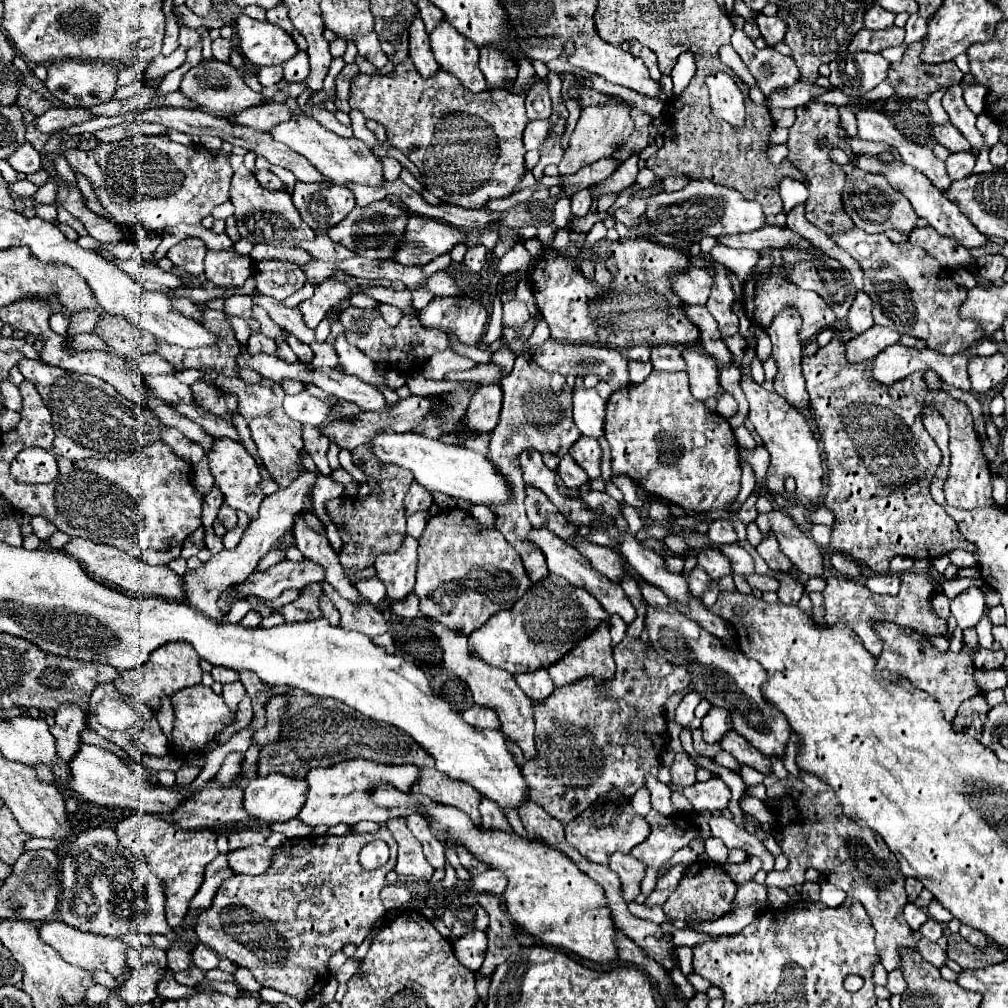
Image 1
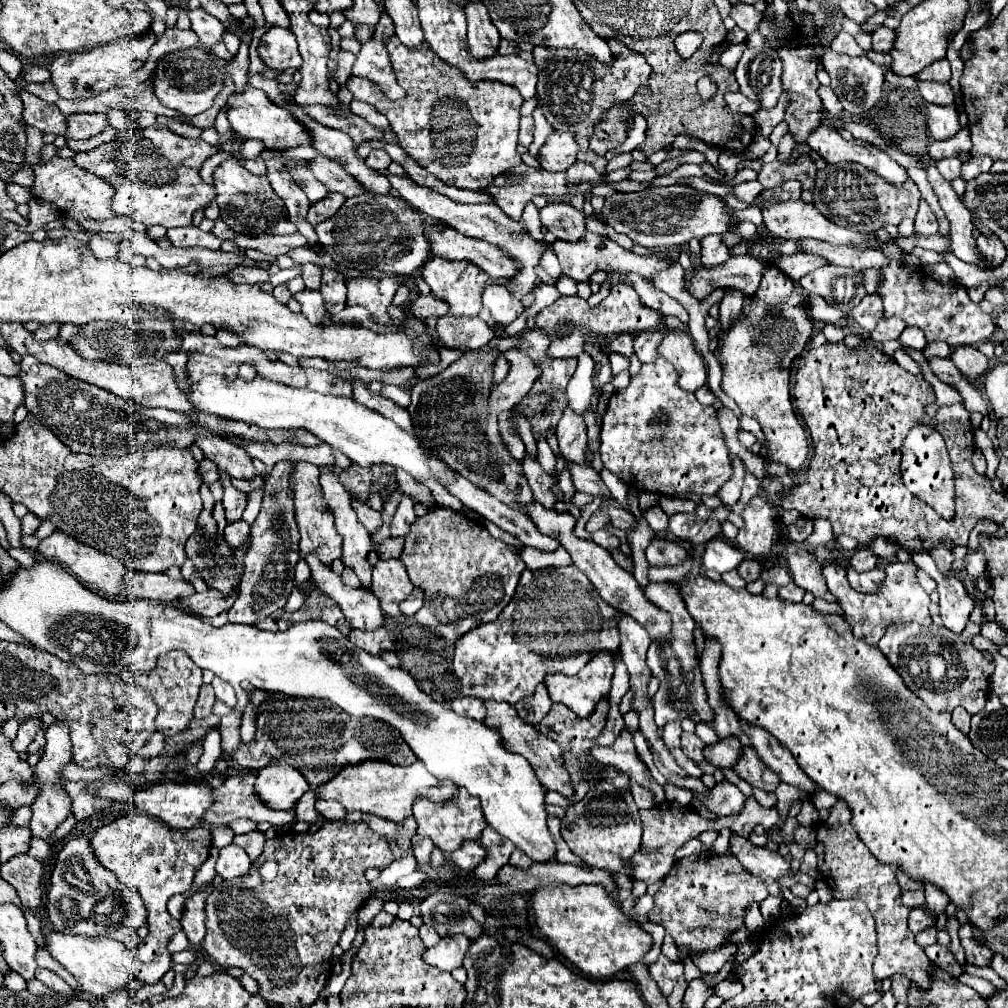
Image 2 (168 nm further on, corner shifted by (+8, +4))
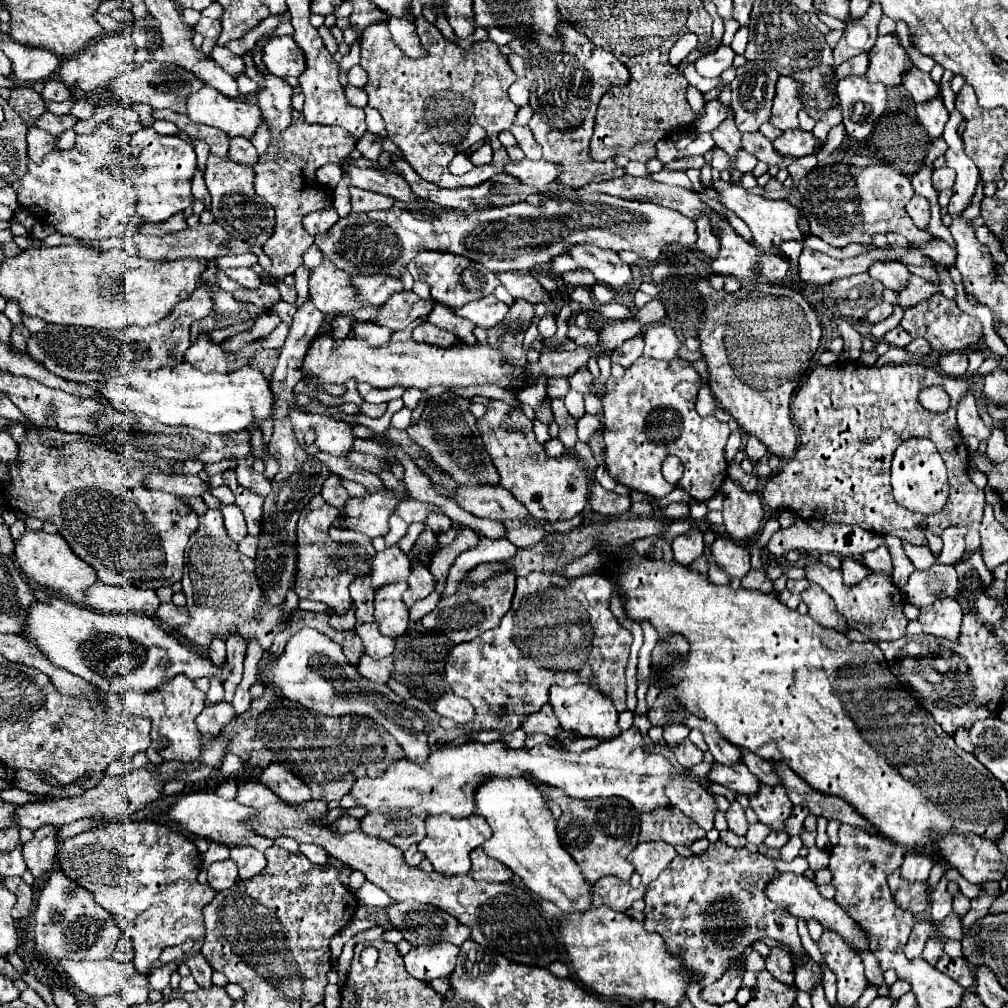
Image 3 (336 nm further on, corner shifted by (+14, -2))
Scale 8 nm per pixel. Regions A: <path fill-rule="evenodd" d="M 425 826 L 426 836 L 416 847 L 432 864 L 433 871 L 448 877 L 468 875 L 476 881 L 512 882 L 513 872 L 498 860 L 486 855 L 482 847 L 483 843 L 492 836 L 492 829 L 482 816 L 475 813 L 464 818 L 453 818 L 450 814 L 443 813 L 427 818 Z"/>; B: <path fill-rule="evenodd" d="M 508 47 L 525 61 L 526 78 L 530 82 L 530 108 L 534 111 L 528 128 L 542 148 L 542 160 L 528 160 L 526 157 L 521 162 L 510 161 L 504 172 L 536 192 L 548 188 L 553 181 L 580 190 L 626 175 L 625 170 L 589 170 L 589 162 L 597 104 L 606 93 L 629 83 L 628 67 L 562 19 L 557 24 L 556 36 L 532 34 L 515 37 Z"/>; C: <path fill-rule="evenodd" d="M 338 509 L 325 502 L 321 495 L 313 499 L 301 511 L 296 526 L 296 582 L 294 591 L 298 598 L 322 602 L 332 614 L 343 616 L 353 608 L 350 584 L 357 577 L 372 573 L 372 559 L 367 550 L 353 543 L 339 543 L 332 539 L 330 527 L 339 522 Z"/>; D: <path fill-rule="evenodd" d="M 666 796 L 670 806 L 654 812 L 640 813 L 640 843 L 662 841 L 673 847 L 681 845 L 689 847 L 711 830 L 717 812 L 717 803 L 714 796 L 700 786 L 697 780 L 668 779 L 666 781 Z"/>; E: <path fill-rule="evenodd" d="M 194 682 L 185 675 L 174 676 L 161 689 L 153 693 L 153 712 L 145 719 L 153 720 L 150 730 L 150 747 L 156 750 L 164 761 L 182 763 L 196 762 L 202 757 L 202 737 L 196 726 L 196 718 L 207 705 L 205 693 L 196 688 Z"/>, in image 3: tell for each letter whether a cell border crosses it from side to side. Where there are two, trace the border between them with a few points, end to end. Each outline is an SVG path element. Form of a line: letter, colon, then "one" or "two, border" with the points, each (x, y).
A: two, border (481, 847), (475, 847), (470, 852), (471, 865), (468, 869), (468, 874)
B: two, border (542, 159), (553, 162), (558, 167), (556, 180)
C: one
D: two, border (670, 806), (682, 811), (704, 832)
E: one

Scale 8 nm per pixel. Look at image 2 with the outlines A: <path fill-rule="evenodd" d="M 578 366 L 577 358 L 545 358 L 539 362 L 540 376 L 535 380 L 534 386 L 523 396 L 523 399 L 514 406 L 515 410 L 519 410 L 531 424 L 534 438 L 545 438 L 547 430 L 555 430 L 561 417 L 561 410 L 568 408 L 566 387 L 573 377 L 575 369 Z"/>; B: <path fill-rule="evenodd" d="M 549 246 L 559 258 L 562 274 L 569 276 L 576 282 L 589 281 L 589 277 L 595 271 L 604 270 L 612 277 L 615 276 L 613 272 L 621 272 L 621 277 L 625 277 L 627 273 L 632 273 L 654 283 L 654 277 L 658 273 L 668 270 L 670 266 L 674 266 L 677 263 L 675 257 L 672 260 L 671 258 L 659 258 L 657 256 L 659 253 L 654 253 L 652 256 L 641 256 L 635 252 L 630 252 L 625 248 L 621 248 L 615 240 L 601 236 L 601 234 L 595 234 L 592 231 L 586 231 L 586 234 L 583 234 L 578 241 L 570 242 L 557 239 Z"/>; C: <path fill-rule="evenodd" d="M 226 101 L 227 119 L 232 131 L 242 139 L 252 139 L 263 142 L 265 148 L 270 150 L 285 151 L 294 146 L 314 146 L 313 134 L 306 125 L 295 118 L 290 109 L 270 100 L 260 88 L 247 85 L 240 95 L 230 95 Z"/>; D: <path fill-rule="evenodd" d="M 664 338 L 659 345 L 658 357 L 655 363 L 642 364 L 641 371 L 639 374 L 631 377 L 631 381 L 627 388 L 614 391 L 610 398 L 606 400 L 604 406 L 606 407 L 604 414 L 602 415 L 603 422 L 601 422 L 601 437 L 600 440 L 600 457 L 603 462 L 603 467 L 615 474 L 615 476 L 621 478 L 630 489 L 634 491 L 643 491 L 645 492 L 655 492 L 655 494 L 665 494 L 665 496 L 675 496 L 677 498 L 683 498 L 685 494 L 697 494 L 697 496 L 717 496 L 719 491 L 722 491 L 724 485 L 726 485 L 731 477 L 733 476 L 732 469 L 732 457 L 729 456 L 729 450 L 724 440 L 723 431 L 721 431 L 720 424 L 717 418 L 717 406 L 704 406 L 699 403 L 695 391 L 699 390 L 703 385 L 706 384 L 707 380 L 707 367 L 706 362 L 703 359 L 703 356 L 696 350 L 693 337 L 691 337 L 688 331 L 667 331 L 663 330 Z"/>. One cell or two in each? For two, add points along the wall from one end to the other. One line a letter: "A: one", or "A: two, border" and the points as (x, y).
A: one
B: one
C: one
D: two, border (660, 357), (664, 357), (674, 367), (677, 383), (683, 389), (693, 393)

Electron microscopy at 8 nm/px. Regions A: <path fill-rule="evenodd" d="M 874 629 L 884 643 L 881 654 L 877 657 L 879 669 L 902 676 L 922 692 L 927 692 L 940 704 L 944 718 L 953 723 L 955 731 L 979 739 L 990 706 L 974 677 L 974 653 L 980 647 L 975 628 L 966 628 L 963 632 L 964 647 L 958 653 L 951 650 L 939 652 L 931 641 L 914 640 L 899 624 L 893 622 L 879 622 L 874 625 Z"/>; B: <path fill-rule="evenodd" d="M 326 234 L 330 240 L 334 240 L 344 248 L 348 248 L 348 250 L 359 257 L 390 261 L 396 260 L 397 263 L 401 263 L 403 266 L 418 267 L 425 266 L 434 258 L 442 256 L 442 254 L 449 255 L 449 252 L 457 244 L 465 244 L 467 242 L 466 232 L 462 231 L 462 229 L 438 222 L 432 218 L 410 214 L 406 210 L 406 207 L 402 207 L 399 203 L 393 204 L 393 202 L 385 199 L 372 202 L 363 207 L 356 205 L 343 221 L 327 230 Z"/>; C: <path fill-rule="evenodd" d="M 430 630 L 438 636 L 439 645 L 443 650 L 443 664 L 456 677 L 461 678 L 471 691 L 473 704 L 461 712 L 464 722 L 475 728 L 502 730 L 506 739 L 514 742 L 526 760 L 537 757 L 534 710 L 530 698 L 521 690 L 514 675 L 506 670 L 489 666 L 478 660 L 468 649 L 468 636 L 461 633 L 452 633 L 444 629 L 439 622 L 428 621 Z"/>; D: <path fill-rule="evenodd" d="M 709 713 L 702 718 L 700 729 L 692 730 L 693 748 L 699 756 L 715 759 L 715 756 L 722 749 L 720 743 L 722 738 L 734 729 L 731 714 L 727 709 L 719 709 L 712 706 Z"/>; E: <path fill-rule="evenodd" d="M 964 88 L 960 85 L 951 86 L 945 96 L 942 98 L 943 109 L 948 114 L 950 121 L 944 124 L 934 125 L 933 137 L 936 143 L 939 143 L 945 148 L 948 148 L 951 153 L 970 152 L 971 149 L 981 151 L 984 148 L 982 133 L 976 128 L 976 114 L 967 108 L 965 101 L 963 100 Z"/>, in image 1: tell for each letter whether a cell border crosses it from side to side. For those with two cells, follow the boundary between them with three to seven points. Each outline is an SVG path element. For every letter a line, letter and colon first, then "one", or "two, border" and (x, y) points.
A: two, border (981, 693), (964, 700), (958, 706), (952, 721)
B: two, border (411, 214), (407, 219), (405, 233), (398, 240), (397, 247), (393, 251), (395, 259)
C: two, border (473, 704), (491, 708), (495, 712), (500, 728)
D: two, border (701, 729), (701, 737), (706, 743), (719, 743)
E: two, border (950, 120), (952, 125), (970, 143), (972, 148)

